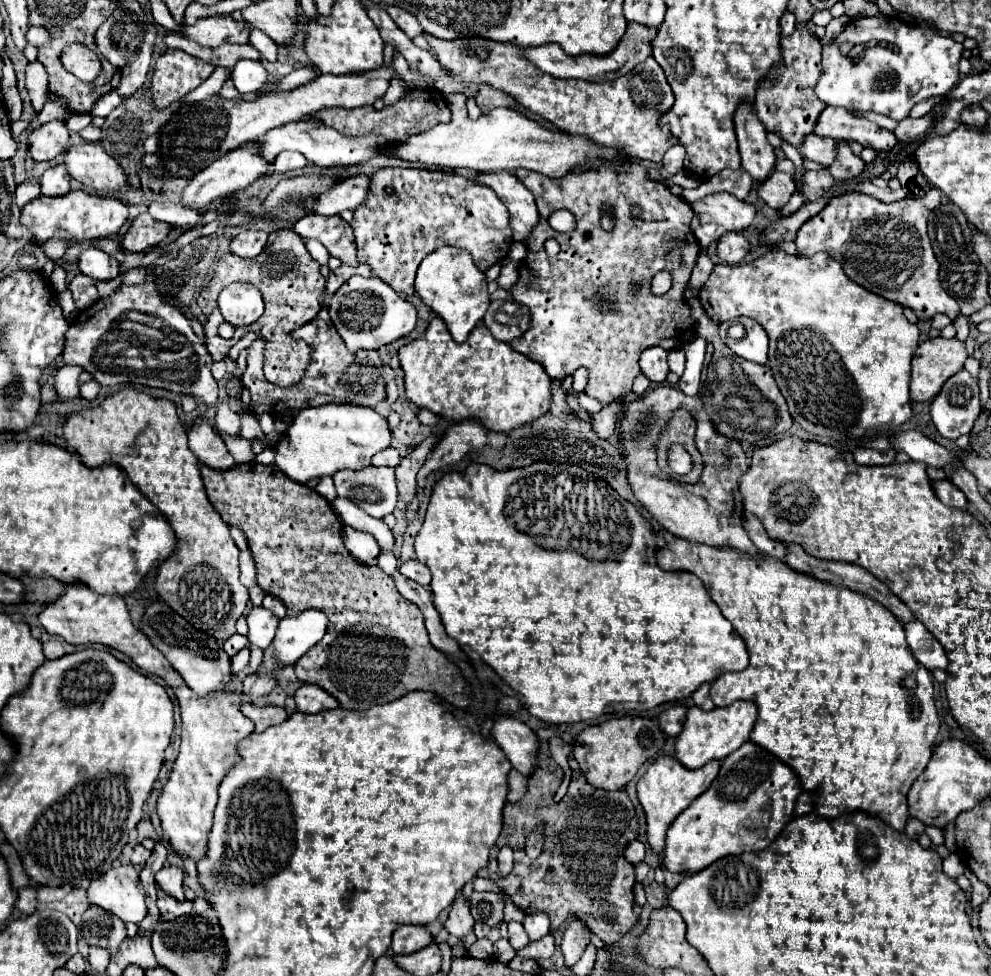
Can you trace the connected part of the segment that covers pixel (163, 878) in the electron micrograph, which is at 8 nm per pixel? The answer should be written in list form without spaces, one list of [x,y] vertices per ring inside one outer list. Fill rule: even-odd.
[[[164,866],[156,876],[156,884],[172,898],[176,900],[184,900],[184,888],[182,888],[182,878],[184,878],[184,872],[182,868],[178,866]]]

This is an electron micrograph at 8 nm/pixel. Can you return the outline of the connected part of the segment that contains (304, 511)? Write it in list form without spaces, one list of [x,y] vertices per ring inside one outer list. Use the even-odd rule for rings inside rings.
[[[258,462],[236,464],[224,472],[202,466],[200,474],[208,492],[208,500],[214,502],[214,508],[222,520],[230,526],[238,526],[246,534],[248,548],[256,562],[256,584],[268,594],[278,596],[288,608],[290,616],[308,608],[322,610],[328,616],[326,636],[294,666],[298,680],[324,688],[340,702],[342,708],[348,710],[368,710],[376,704],[398,700],[412,690],[432,692],[454,708],[466,708],[470,704],[470,686],[460,676],[458,666],[454,666],[440,650],[430,644],[420,608],[402,598],[394,586],[394,580],[384,570],[358,564],[346,552],[342,540],[342,522],[332,512],[328,500],[324,500],[306,484],[288,480],[288,476],[284,476],[284,472],[280,472],[276,466],[262,466]]]

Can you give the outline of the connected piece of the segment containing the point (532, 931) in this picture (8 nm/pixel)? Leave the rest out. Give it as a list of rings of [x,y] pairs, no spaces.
[[[544,912],[526,914],[526,918],[524,918],[524,928],[526,928],[526,934],[530,936],[530,940],[540,940],[542,936],[550,934],[548,914],[544,914]]]

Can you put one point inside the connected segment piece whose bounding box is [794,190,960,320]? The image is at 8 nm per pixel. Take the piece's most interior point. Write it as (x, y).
(883, 247)

